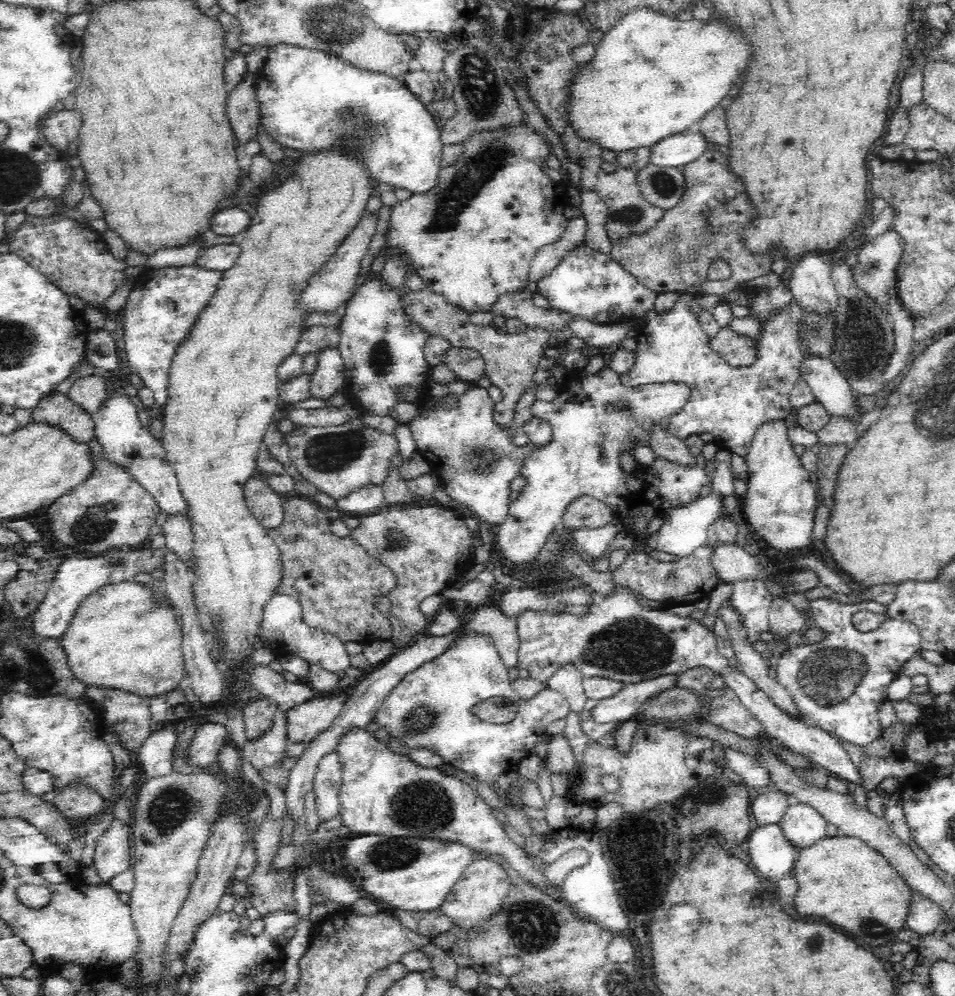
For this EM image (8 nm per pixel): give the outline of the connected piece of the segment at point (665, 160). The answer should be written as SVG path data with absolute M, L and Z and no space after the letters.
M688 130L674 134L673 136L666 136L662 138L660 142L650 147L649 163L654 166L660 167L679 167L683 164L692 162L696 157L702 156L703 152L706 152L708 142L704 139L704 135L700 132L692 133Z

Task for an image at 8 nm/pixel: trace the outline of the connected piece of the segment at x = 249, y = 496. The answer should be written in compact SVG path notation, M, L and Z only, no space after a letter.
M258 476L250 478L244 486L246 504L266 529L278 528L284 522L284 496L276 494Z

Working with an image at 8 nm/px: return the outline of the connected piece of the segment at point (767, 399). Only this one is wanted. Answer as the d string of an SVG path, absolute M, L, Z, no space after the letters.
M681 293L680 300L664 313L652 313L645 318L644 323L638 327L634 334L637 348L634 350L632 366L619 374L619 381L628 388L641 387L649 384L682 383L689 387L689 399L668 420L669 431L678 438L686 438L691 434L701 435L708 432L713 436L714 444L739 456L744 456L751 447L756 431L762 424L784 420L796 409L790 405L789 393L800 380L800 362L806 352L812 352L817 356L829 356L833 354L834 330L833 313L828 316L818 316L814 312L804 312L795 300L792 300L790 308L782 310L780 314L758 320L760 322L760 336L758 336L758 361L752 366L733 367L718 354L709 343L709 339L700 326L697 310L694 308L694 297L687 293Z

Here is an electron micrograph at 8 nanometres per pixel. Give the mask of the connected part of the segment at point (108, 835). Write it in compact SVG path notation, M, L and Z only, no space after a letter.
M113 818L105 831L96 842L93 867L102 884L110 886L114 876L120 876L120 873L133 866L130 864L130 848L133 843L130 833L133 831L130 824L120 818Z

